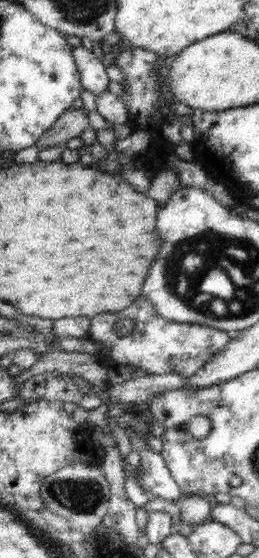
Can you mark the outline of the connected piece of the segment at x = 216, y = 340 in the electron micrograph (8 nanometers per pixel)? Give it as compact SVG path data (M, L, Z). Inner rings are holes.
M144 296L136 298L132 306L126 310L120 310L116 314L100 314L91 318L90 332L86 334L87 339L104 342L104 350L108 350L110 360L116 364L140 364L144 372L150 374L164 374L174 372L180 376L192 376L204 363L216 352L222 350L231 338L229 333L218 329L204 327L194 324L174 323L165 320L156 314L152 304L144 300ZM118 320L131 320L134 323L134 330L126 336L120 336L114 328Z

